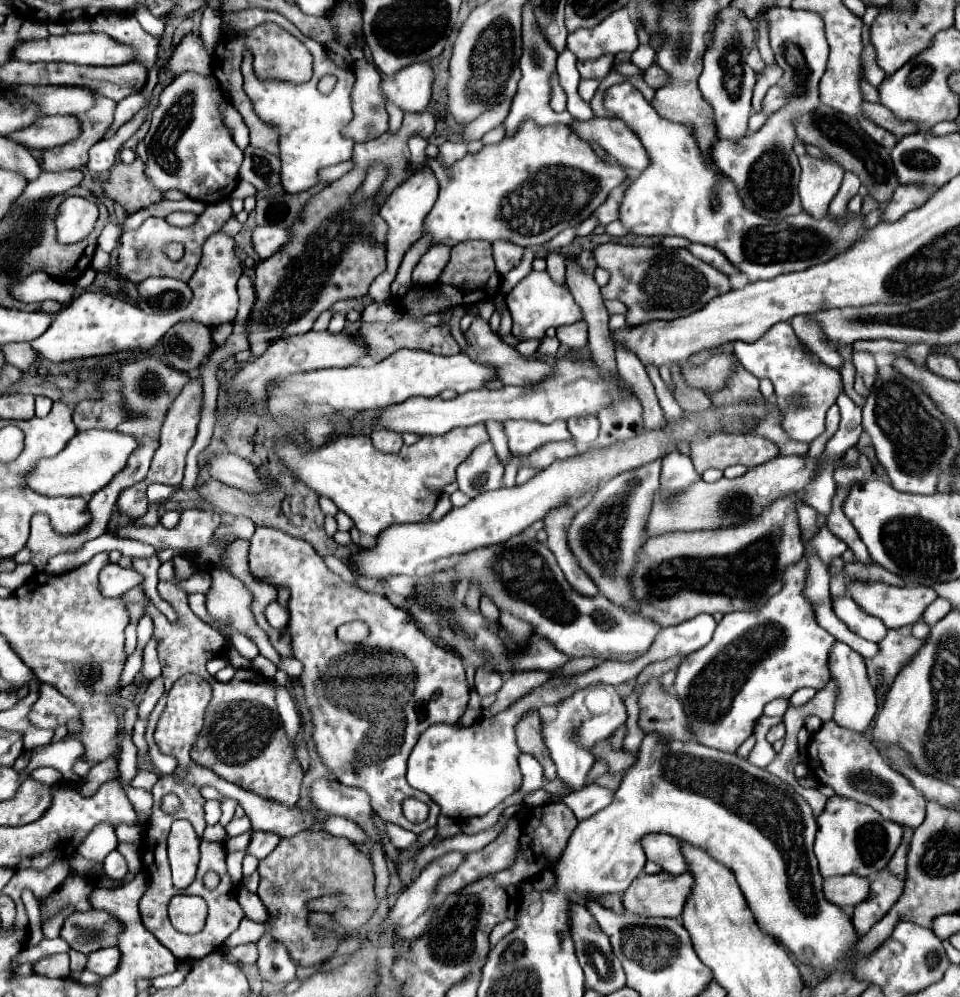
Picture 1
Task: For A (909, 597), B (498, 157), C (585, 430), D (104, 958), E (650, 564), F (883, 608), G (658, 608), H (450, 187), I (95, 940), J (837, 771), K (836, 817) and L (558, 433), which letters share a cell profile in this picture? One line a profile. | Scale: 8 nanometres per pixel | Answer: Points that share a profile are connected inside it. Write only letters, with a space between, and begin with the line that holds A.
A F
B H
C
D
E G
I
J
K
L

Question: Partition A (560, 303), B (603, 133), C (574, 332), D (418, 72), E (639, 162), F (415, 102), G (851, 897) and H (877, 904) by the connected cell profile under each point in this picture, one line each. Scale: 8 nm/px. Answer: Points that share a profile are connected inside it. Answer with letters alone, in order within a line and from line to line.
A
B E
C
D F
G
H

